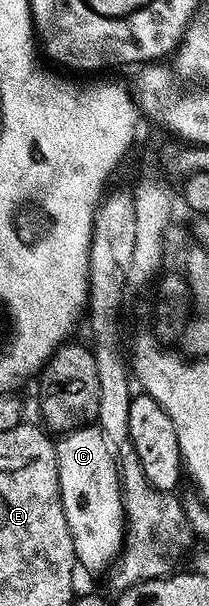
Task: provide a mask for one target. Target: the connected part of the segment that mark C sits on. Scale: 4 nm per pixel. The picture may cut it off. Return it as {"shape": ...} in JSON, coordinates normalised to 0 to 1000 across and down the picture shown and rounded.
{"shape":[[[459,703],[316,713],[268,734],[301,848],[340,875],[368,929],[426,944],[498,946],[555,926],[598,888],[598,837],[579,832],[550,748]]]}

